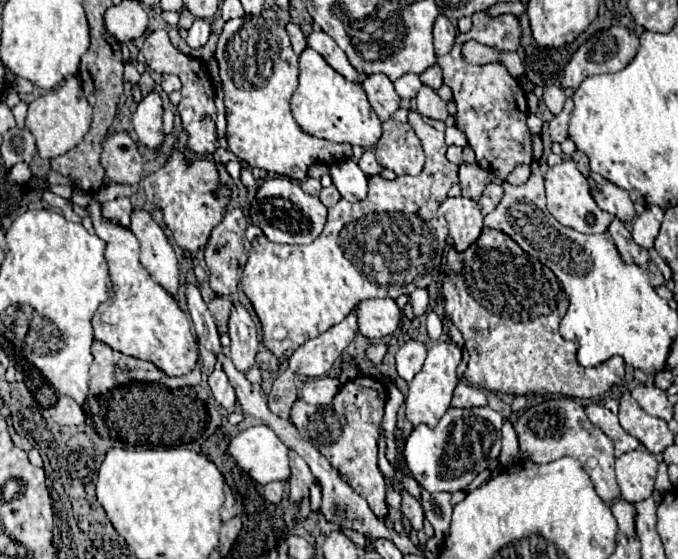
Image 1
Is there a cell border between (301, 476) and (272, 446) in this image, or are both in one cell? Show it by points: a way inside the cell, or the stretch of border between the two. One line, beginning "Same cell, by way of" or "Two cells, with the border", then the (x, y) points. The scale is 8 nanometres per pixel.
Two cells, with the border (287, 483), (291, 474), (289, 465), (289, 451)

